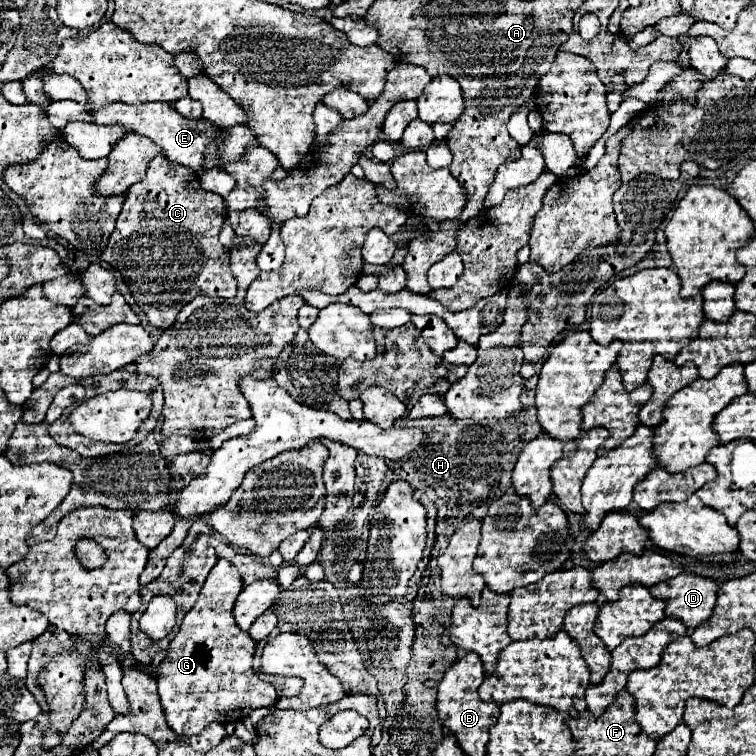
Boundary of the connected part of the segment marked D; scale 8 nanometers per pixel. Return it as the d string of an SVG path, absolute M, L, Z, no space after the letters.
M682 572L676 578L650 586L650 592L668 602L666 616L678 618L686 628L696 628L710 618L718 584L712 578Z

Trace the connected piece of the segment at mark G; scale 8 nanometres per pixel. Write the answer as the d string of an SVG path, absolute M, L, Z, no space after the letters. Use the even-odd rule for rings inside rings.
M218 560L210 570L194 608L184 616L178 634L158 666L158 694L166 722L176 734L200 734L210 722L232 722L246 718L256 708L276 702L276 690L252 670L256 642L234 622L234 602L244 584L228 560Z

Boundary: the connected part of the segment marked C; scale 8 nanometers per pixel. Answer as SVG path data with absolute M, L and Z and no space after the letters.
M158 154L150 160L146 178L126 192L116 230L100 260L122 274L148 322L154 328L166 330L174 324L178 312L198 294L218 298L236 296L230 256L218 242L226 216L224 200L204 190L194 170Z

